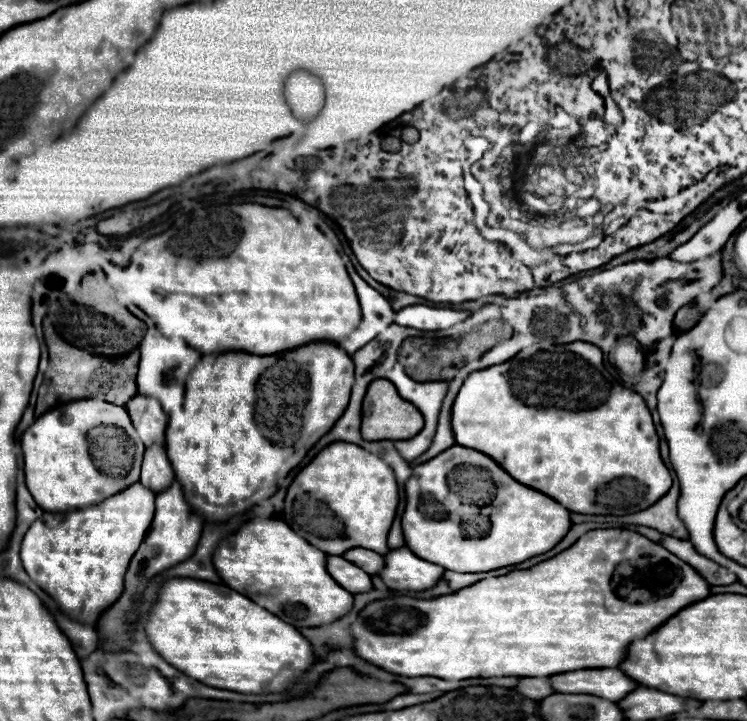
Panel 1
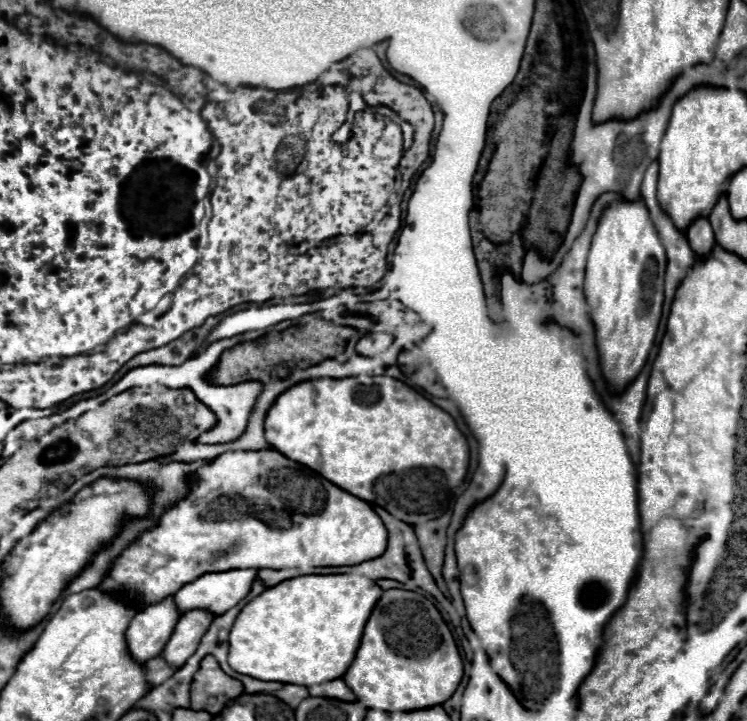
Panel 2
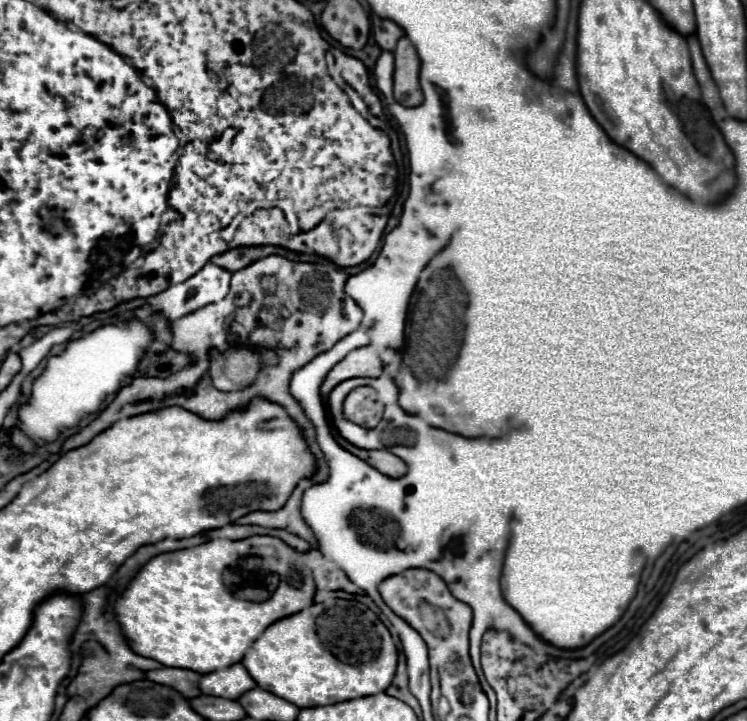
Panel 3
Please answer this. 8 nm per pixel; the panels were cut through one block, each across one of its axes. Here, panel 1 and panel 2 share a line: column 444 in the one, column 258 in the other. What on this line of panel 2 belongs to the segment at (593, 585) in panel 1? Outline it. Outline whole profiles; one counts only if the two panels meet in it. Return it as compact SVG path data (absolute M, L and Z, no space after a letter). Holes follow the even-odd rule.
M306 574L284 580L260 596L250 600L238 614L230 630L230 666L246 676L264 682L288 682L300 686L312 686L342 678L354 660L360 646L364 626L376 600L382 596L382 588L364 576L352 578L350 574Z

